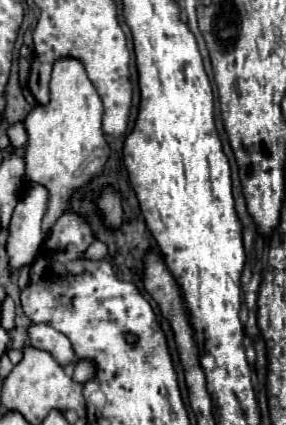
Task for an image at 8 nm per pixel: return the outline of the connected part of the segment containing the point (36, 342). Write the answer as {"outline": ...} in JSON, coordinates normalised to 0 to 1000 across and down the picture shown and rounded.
{"outline":[[[108,765],[101,769],[101,798],[108,798],[108,812],[122,821],[150,821],[150,826],[178,831],[185,845],[220,864],[269,849],[269,835],[255,831],[248,802],[220,784],[192,779],[171,765]]]}

